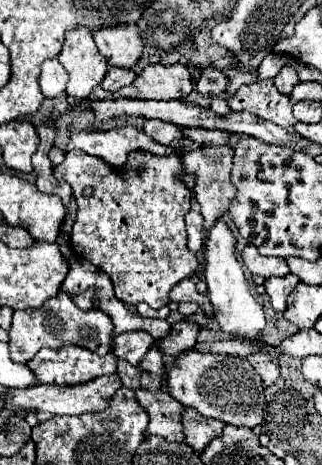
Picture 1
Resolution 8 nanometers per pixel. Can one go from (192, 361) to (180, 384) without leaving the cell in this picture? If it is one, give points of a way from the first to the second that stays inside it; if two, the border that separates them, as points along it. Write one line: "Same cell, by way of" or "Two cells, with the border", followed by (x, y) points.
Same cell, by way of (184, 373)

